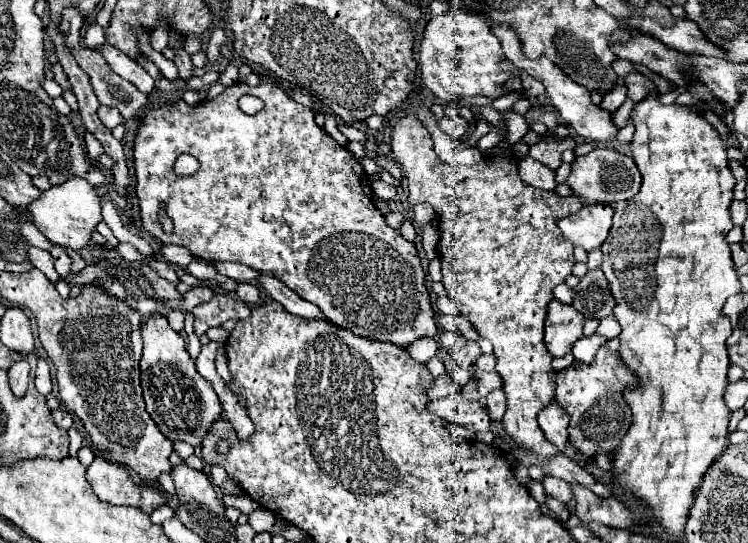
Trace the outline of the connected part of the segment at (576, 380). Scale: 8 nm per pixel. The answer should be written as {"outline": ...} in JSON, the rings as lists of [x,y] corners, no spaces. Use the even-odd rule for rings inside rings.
{"outline":[[[602,347],[592,363],[574,361],[568,369],[556,373],[556,401],[570,415],[570,445],[588,457],[596,453],[614,453],[632,425],[632,413],[624,391],[636,385],[640,385],[636,373],[630,373],[630,369],[618,361],[618,353],[608,347]]]}

